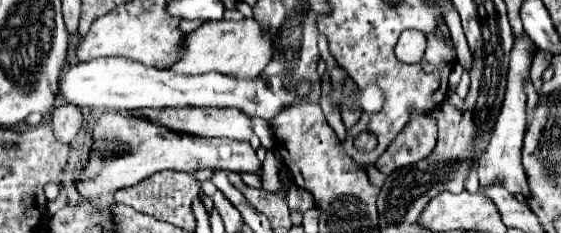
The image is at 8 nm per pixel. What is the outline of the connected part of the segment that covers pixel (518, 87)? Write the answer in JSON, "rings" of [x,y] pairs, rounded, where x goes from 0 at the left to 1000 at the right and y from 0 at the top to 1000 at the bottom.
{"rings":[[[932,142],[932,150],[918,159],[918,193],[914,193],[914,219],[911,219],[911,279],[907,279],[907,322],[904,322],[904,391],[900,391],[897,459],[893,459],[893,485],[889,485],[886,528],[879,545],[875,605],[872,605],[868,639],[861,648],[861,665],[854,674],[850,708],[857,811],[865,811],[868,794],[886,777],[904,820],[929,828],[936,845],[936,863],[947,845],[947,811],[943,811],[939,751],[936,751],[936,725],[932,725],[932,700],[929,700],[929,631],[932,631],[932,588],[936,588],[936,554],[939,554],[936,356],[943,339],[943,305],[947,305],[947,270],[950,270],[950,210],[954,210],[954,185],[947,176],[943,150]]]}

